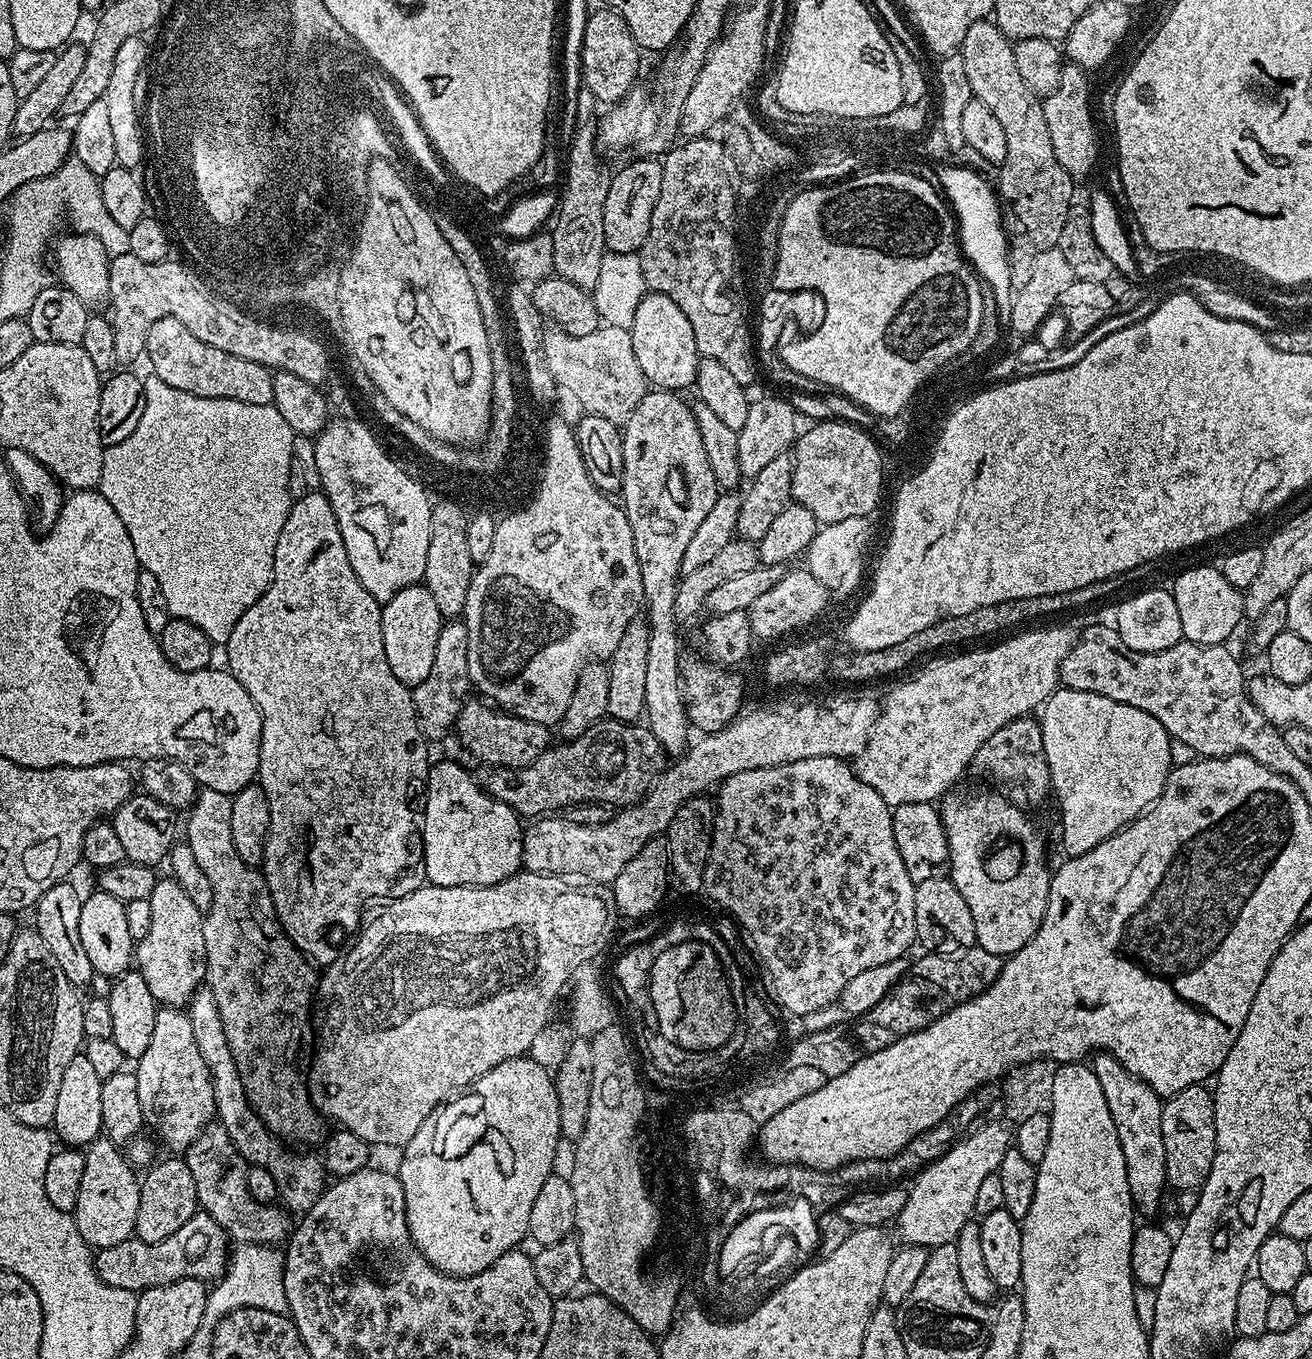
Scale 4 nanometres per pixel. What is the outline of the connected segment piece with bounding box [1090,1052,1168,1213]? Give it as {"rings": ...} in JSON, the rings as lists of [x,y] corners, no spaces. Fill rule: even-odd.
{"rings":[[[1097,1052],[1091,1057],[1090,1067],[1102,1086],[1106,1106],[1110,1106],[1110,1118],[1114,1118],[1114,1130],[1118,1130],[1118,1142],[1122,1142],[1122,1154],[1126,1158],[1126,1178],[1130,1186],[1132,1202],[1137,1213],[1156,1212],[1168,1184],[1166,1178],[1166,1146],[1162,1146],[1162,1097],[1146,1082],[1142,1082],[1118,1058],[1109,1052]]]}

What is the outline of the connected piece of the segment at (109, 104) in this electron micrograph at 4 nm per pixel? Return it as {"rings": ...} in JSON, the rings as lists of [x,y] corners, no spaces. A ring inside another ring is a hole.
{"rings":[[[138,36],[127,39],[115,57],[114,71],[111,73],[110,86],[104,94],[106,115],[110,117],[110,135],[114,137],[114,154],[121,168],[139,169],[146,160],[146,140],[141,135],[142,105],[134,100],[138,88],[139,75],[146,71],[150,59],[150,47],[147,39]],[[144,160],[144,161],[143,161]]]}

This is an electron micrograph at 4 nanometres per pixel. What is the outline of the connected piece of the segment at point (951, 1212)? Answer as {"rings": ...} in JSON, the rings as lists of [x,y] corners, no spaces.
{"rings":[[[1001,1123],[984,1124],[965,1140],[957,1139],[944,1156],[915,1174],[908,1188],[906,1206],[902,1206],[894,1221],[894,1228],[900,1231],[905,1245],[920,1244],[931,1250],[953,1243],[962,1226],[970,1223],[976,1211],[974,1201],[981,1183],[990,1178],[990,1174],[1000,1171],[1002,1158],[1006,1158],[1014,1140],[1013,1129],[1007,1123]]]}

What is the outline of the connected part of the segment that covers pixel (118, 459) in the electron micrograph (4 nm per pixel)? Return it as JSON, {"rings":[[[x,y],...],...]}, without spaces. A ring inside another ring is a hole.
{"rings":[[[155,374],[145,375],[143,381],[146,406],[142,410],[142,419],[139,420],[138,426],[134,426],[134,431],[130,435],[122,438],[122,442],[105,447],[98,491],[106,498],[106,502],[110,502],[110,506],[114,506],[118,518],[122,518],[126,534],[130,534],[130,542],[134,542],[134,554],[141,569],[158,578],[158,586],[166,598],[169,617],[198,626],[198,630],[202,630],[202,634],[206,634],[206,638],[211,640],[213,645],[224,646],[227,645],[238,618],[242,618],[242,614],[246,614],[246,610],[250,610],[250,606],[258,602],[258,598],[268,589],[272,581],[274,546],[278,546],[278,534],[282,534],[282,526],[286,526],[288,511],[291,510],[294,499],[288,485],[290,466],[294,459],[292,453],[294,433],[290,430],[290,422],[286,422],[286,418],[278,414],[272,403],[254,406],[250,402],[234,402],[230,398],[198,398],[194,394],[168,386]]]}

